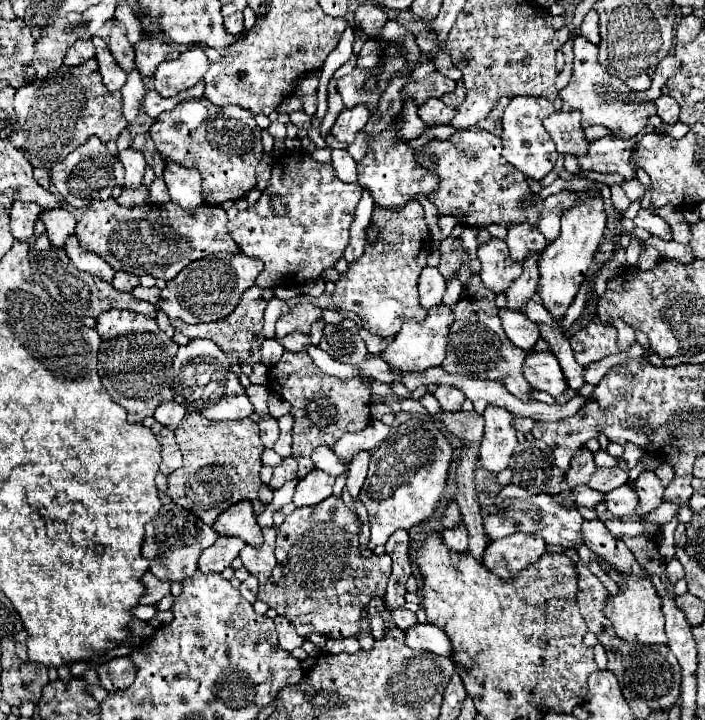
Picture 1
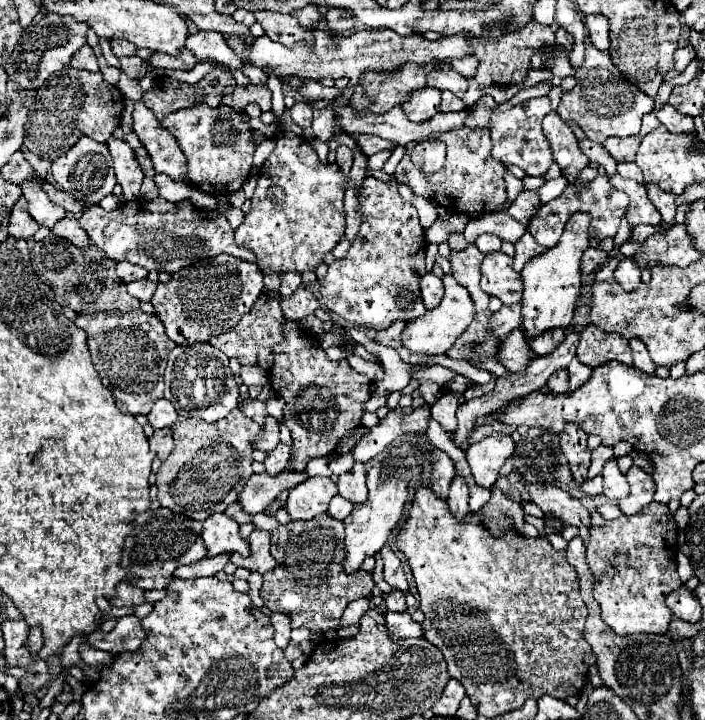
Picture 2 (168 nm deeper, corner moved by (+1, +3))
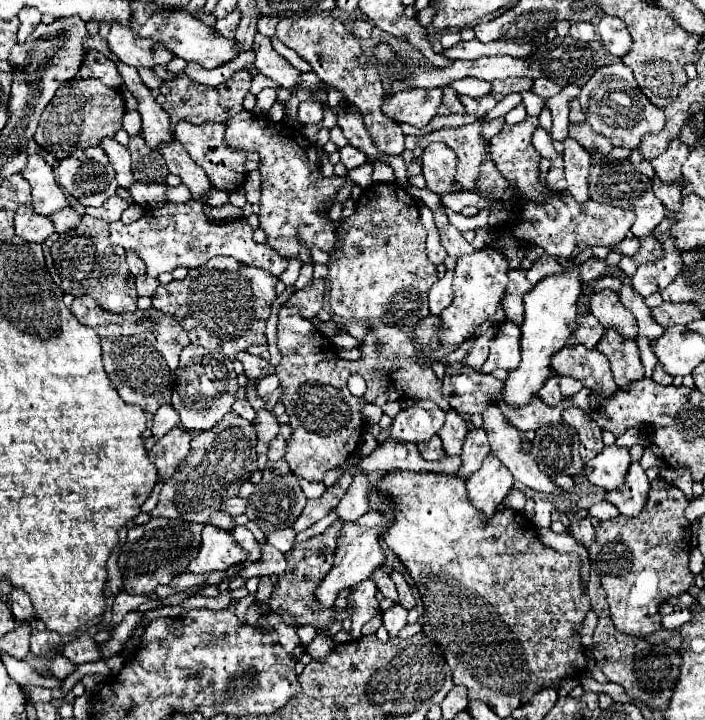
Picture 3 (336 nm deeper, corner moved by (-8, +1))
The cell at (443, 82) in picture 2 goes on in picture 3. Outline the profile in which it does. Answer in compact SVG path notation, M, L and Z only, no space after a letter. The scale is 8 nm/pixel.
M473 77L453 81L449 87L451 87L457 95L469 95L469 97L483 97L483 95L487 95L487 93L491 91L491 83L479 81L479 79L473 79Z

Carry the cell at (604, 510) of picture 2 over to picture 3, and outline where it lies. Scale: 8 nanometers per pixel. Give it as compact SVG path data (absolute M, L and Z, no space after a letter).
M607 501L595 503L591 509L587 509L587 513L595 519L615 519L619 515L619 511L615 507L611 507Z

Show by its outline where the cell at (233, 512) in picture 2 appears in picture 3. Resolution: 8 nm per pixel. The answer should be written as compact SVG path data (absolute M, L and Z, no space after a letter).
M215 511L215 513L211 513L211 517L207 519L207 523L211 523L211 525L219 525L221 529L233 529L235 527L235 523L231 521L231 515L227 515L227 513L223 513L223 511Z

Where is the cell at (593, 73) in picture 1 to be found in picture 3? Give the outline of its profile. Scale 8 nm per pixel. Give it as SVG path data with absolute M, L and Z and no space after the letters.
M621 61L599 69L599 73L591 77L591 83L581 89L579 101L593 131L607 137L615 147L635 149L647 133L659 133L665 127L663 109L647 101L643 91L637 87L631 69L627 69Z

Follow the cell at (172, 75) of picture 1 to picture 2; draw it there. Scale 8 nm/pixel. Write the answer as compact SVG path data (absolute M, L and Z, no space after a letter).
M198 31L186 39L186 49L192 51L192 55L198 61L208 61L214 59L218 63L228 65L230 69L240 69L242 63L234 59L230 47L226 47L226 41L222 39L220 33L216 31Z

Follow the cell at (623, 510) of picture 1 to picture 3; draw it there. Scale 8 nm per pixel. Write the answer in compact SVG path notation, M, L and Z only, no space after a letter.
M605 445L597 457L585 463L583 475L589 483L603 487L603 489L615 489L623 485L623 477L627 475L627 469L631 465L629 447L619 445Z

